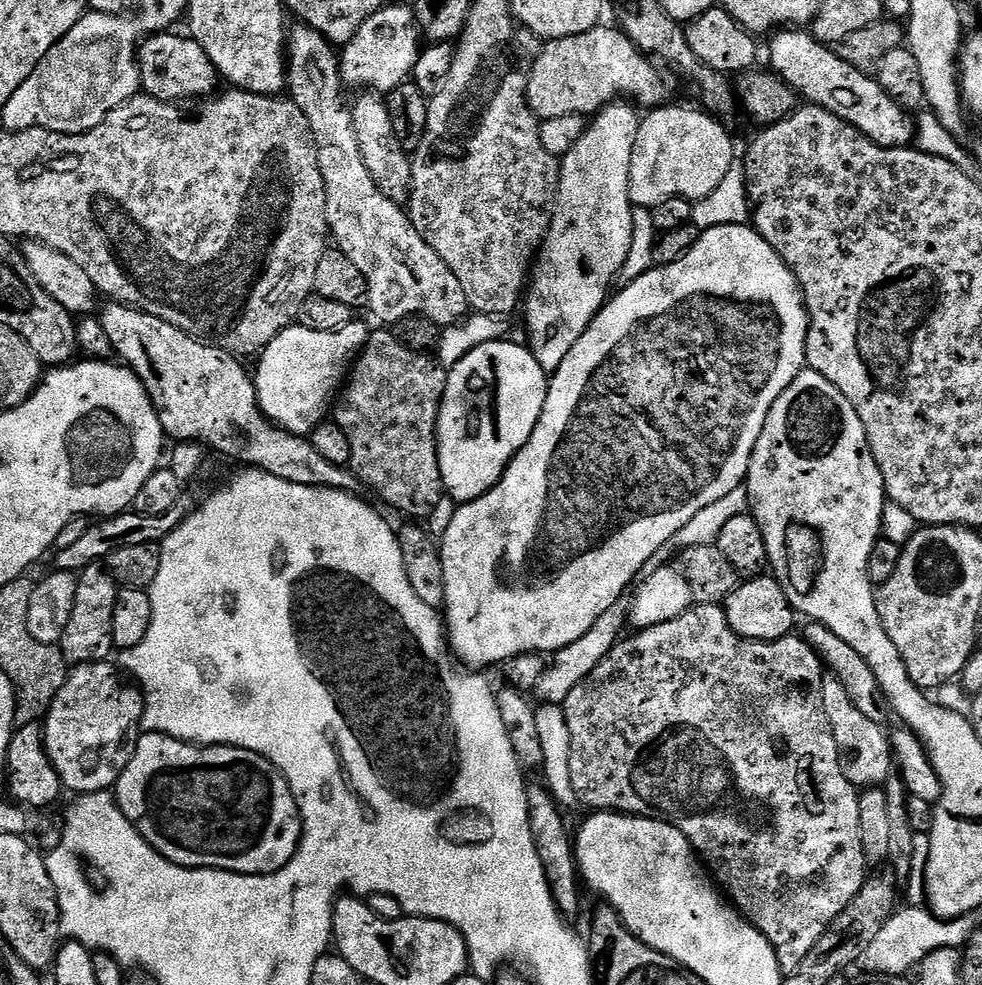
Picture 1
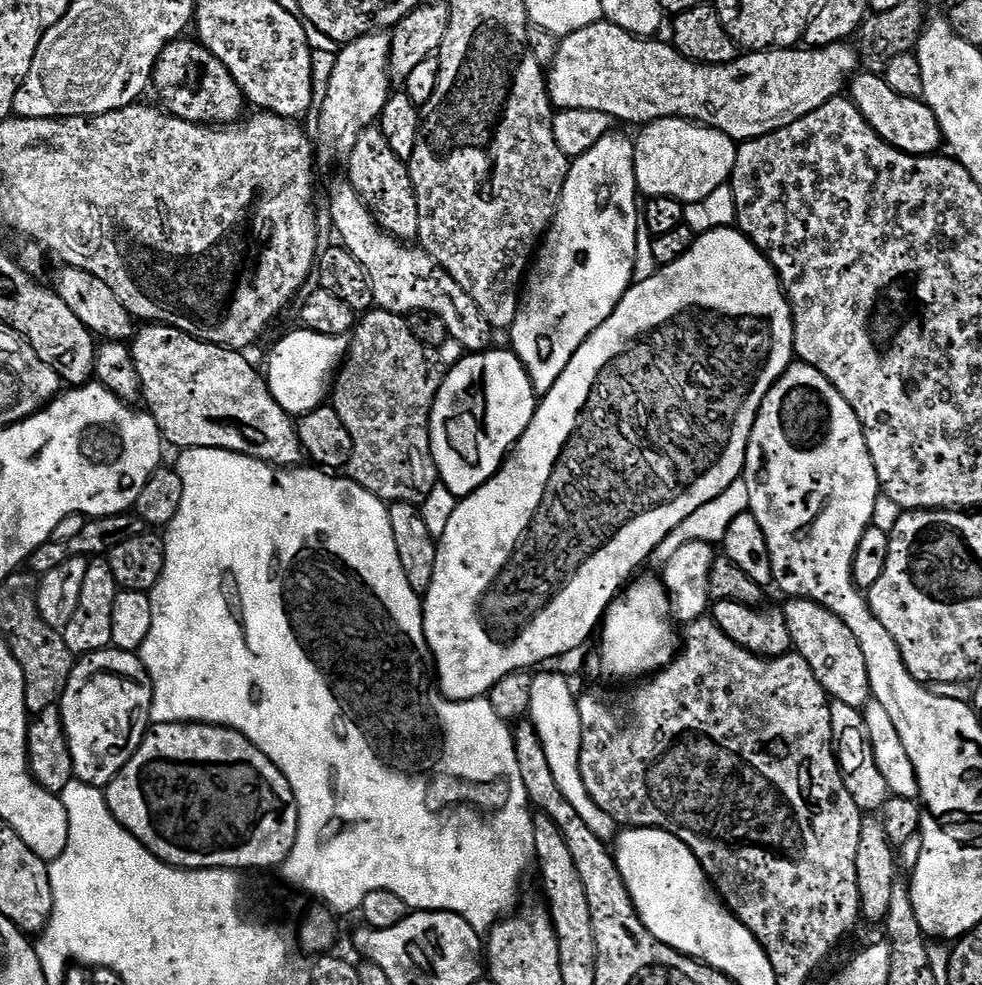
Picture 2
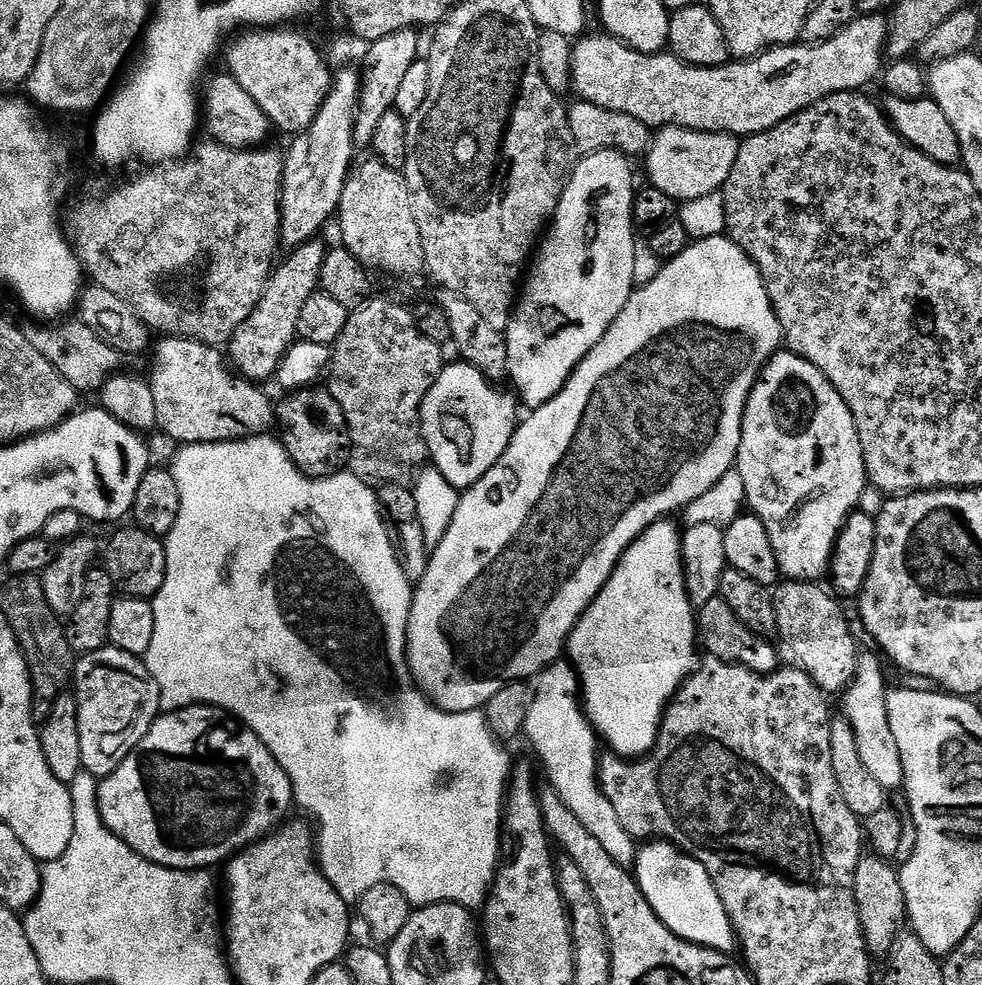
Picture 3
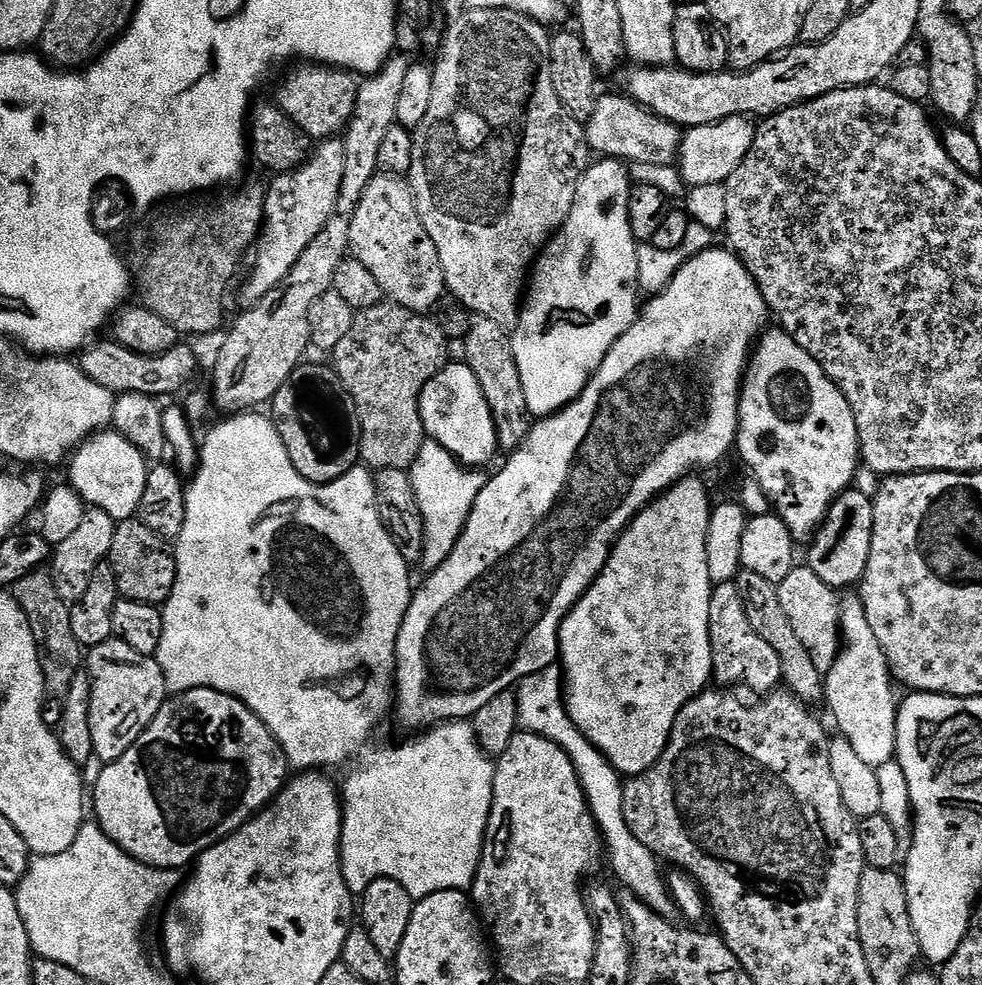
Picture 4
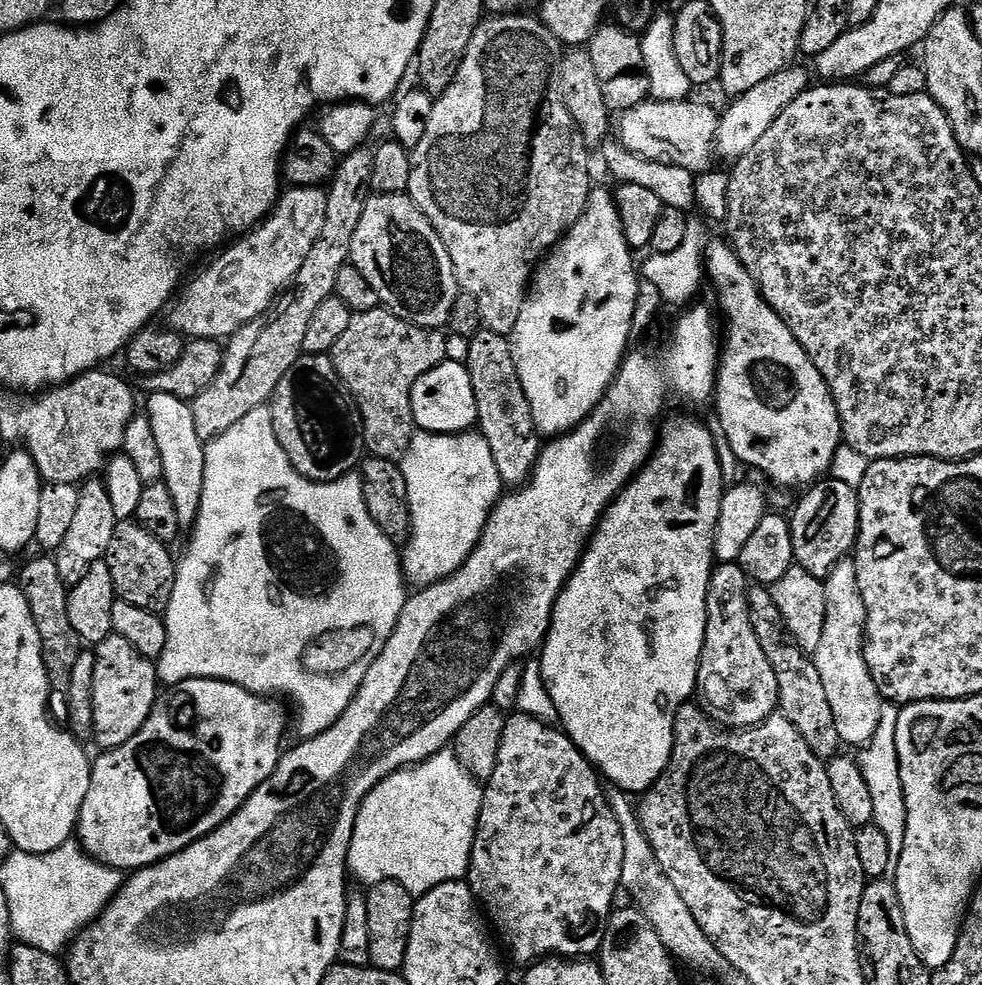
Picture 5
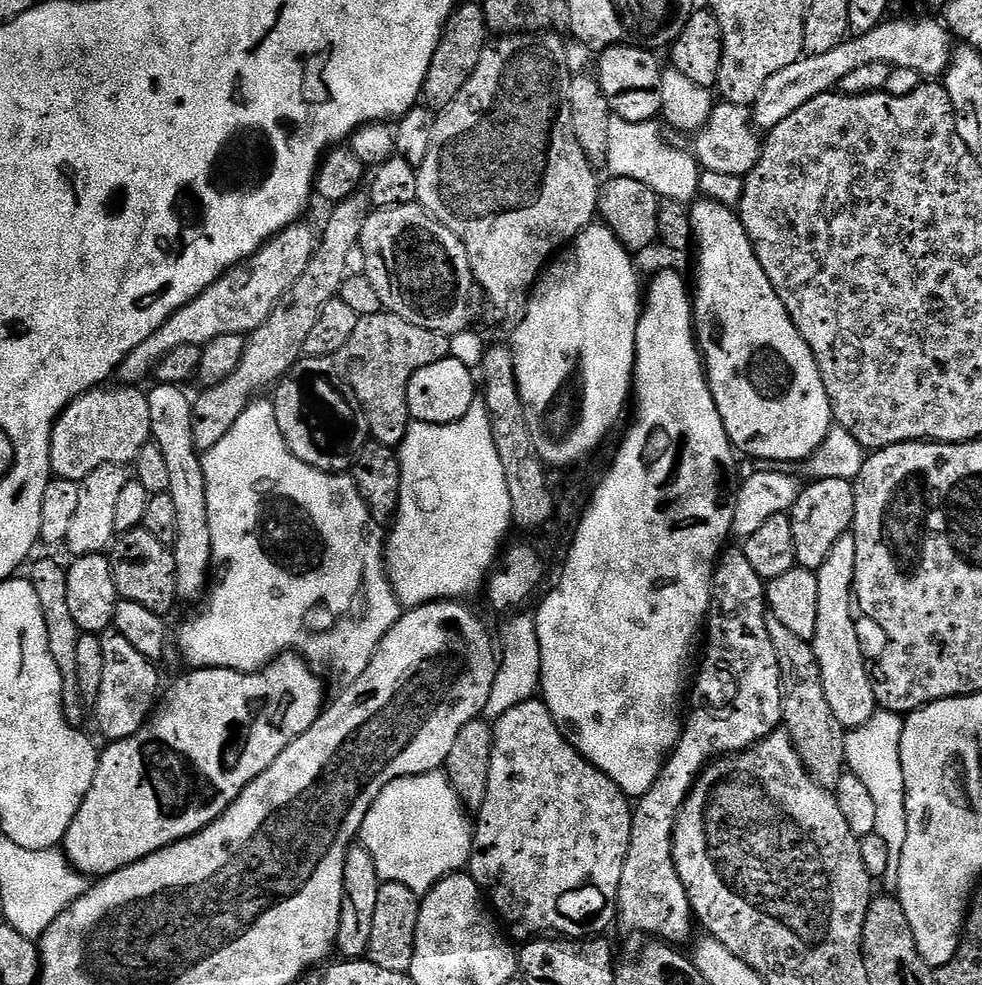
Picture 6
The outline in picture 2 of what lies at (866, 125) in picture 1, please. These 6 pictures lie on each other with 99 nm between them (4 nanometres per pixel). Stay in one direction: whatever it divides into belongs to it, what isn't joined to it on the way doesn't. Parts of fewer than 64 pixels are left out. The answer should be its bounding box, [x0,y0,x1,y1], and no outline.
[850,70,944,156]

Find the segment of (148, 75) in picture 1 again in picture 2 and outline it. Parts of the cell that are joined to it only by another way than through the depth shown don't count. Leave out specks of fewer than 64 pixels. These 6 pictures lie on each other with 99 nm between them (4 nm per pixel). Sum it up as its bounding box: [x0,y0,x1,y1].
[151,39,246,124]

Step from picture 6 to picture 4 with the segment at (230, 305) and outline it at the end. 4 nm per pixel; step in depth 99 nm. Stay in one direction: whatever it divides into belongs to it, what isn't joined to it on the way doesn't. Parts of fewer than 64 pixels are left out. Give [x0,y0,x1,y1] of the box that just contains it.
[240,138,344,305]

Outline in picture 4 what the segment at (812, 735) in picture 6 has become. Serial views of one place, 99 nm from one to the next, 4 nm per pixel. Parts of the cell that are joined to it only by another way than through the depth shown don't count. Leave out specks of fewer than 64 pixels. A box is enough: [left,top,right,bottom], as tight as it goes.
[734,570,825,706]

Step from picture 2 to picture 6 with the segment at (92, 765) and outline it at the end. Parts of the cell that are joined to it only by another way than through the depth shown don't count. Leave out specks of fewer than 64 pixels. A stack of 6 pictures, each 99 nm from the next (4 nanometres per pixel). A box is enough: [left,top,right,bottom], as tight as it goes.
[94,630,161,741]

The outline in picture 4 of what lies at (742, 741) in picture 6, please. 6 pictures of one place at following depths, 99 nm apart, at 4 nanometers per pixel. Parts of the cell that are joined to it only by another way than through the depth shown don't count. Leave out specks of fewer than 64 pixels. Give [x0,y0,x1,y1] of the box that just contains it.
[708,583,781,694]

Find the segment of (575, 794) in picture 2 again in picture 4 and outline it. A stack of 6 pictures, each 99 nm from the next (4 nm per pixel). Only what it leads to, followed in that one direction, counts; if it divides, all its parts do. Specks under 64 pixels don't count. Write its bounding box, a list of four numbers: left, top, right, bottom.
[515,663,674,914]

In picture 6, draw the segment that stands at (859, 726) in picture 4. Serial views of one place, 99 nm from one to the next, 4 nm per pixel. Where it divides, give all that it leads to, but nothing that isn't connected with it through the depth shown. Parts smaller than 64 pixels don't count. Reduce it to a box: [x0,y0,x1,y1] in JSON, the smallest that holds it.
[811,534,878,730]

